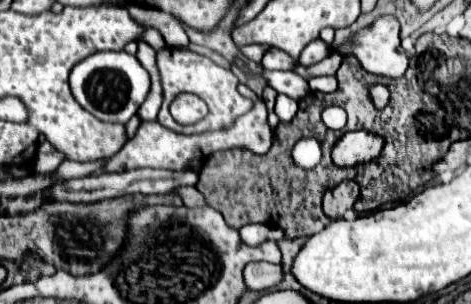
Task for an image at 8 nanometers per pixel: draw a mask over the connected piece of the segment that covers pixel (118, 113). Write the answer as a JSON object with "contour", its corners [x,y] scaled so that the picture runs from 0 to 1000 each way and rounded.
{"contour":[[[206,171],[168,204],[146,257],[155,316],[197,382],[223,401],[274,401],[316,309],[316,243],[299,204],[270,171]]]}

